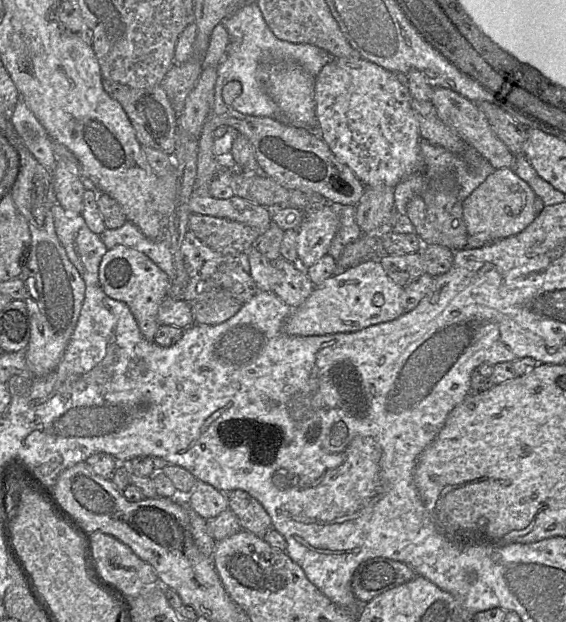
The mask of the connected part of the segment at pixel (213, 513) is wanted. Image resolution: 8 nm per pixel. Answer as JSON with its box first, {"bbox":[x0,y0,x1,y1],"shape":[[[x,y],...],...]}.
{"bbox":[188,480,229,520],"shape":[[[199,480],[188,495],[188,505],[206,520],[218,516],[229,507],[225,493]]]}

